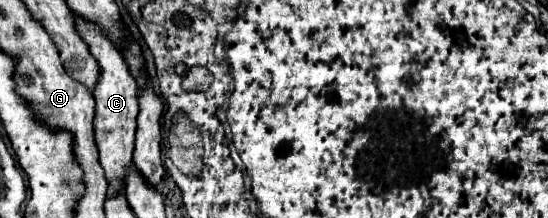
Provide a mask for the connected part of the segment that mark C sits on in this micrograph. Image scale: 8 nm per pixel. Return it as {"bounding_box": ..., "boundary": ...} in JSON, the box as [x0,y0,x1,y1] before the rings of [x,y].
{"bounding_box":[76,18,138,196],"boundary":[[[76,18],[76,30],[86,40],[92,56],[100,64],[100,82],[94,90],[94,100],[96,100],[94,132],[100,150],[100,164],[108,180],[108,196],[114,196],[116,190],[124,184],[126,170],[132,164],[134,132],[136,132],[136,116],[138,116],[138,84],[134,82],[134,78],[130,78],[130,70],[126,68],[122,54],[110,44],[110,40],[104,36],[104,32],[98,26],[84,22],[82,18]]]}

